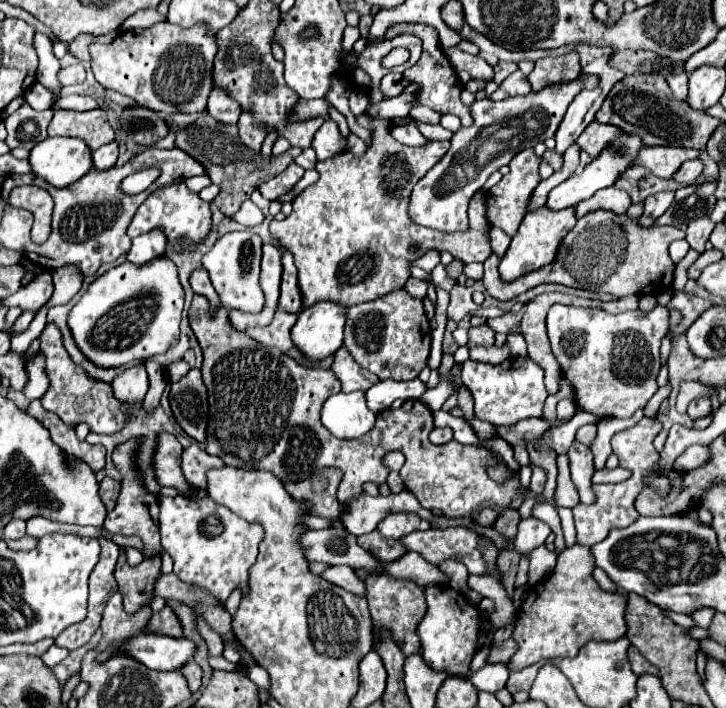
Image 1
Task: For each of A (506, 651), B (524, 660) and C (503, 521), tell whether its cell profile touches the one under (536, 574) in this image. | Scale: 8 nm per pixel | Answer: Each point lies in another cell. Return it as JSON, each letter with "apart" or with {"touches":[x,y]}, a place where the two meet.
{"A":"apart","B":{"touches":[548,574]},"C":"apart"}

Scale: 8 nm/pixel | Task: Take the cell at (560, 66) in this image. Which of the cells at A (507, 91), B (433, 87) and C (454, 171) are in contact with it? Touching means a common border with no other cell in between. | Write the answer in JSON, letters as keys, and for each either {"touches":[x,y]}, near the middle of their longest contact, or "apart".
{"A":{"touches":[529,84]},"B":"apart","C":{"touches":[556,84]}}

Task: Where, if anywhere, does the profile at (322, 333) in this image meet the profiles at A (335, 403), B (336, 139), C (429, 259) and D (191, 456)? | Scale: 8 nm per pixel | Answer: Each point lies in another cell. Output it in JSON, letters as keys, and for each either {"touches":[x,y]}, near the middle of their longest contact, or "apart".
{"A":"apart","B":"apart","C":"apart","D":"apart"}

